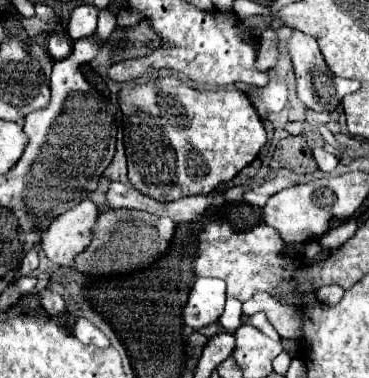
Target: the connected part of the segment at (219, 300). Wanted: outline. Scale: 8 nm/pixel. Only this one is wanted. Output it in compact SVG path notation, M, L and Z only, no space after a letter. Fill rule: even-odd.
M197 278L187 306L183 310L183 320L189 328L199 330L219 320L225 308L225 282L219 278Z

